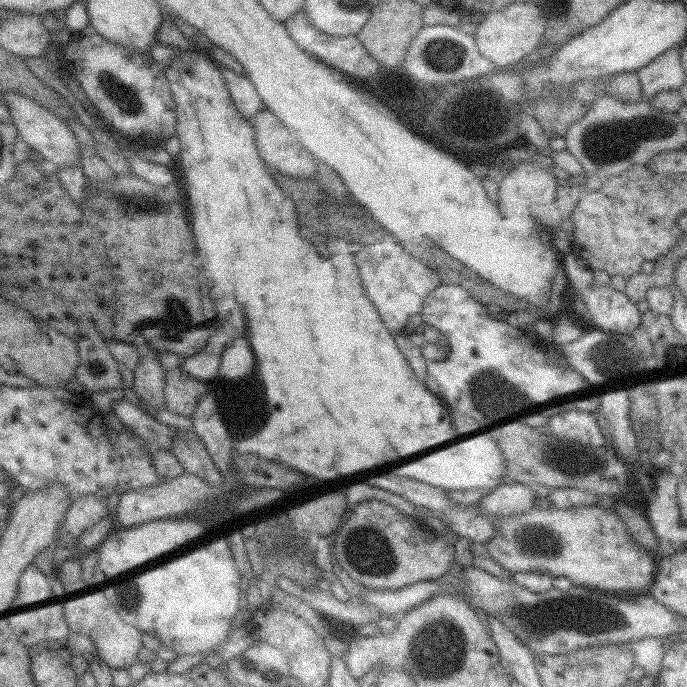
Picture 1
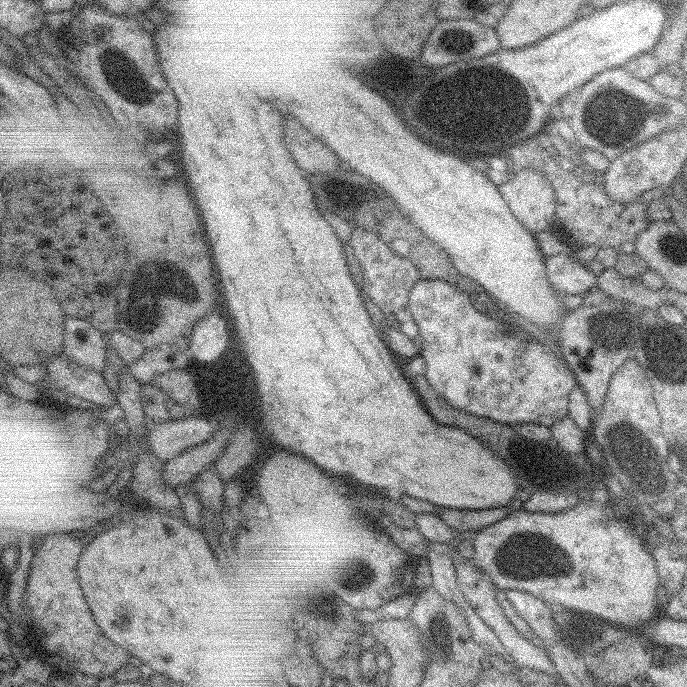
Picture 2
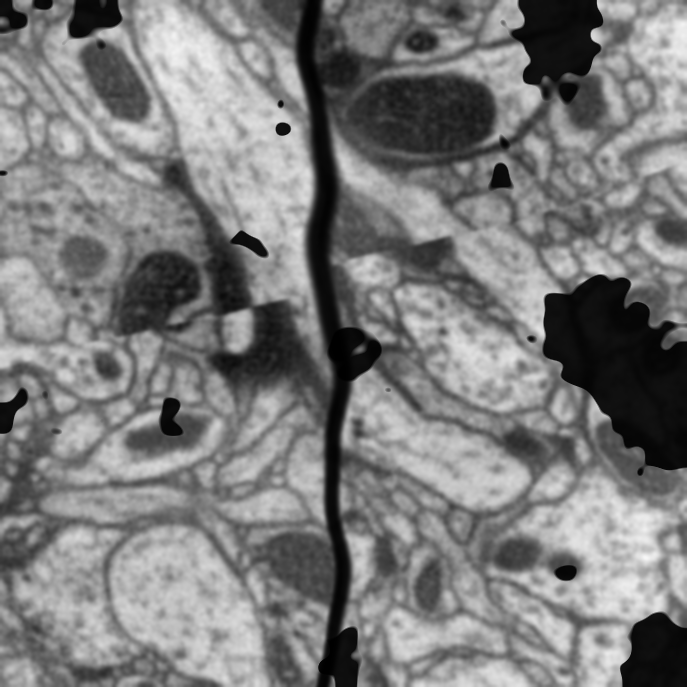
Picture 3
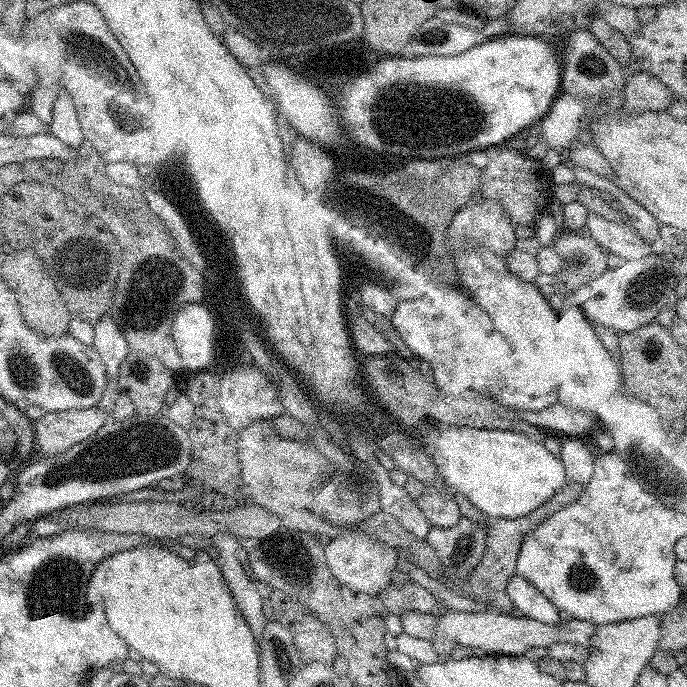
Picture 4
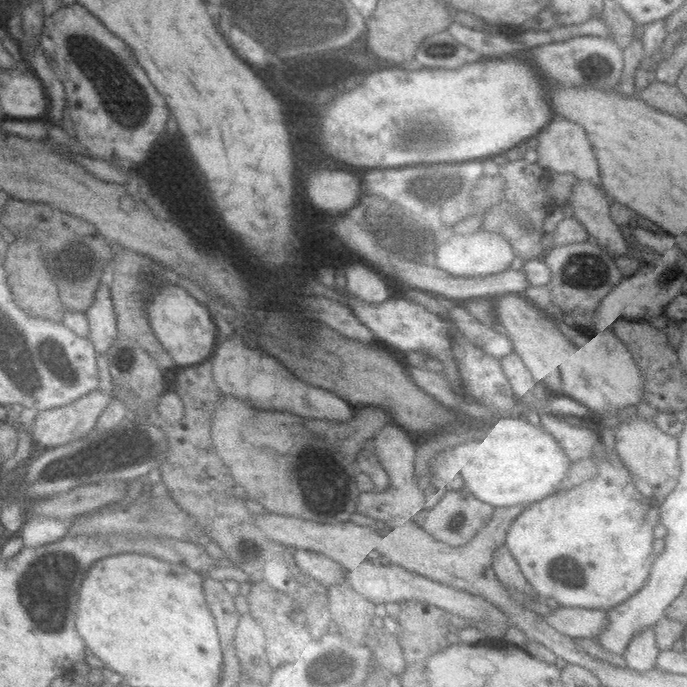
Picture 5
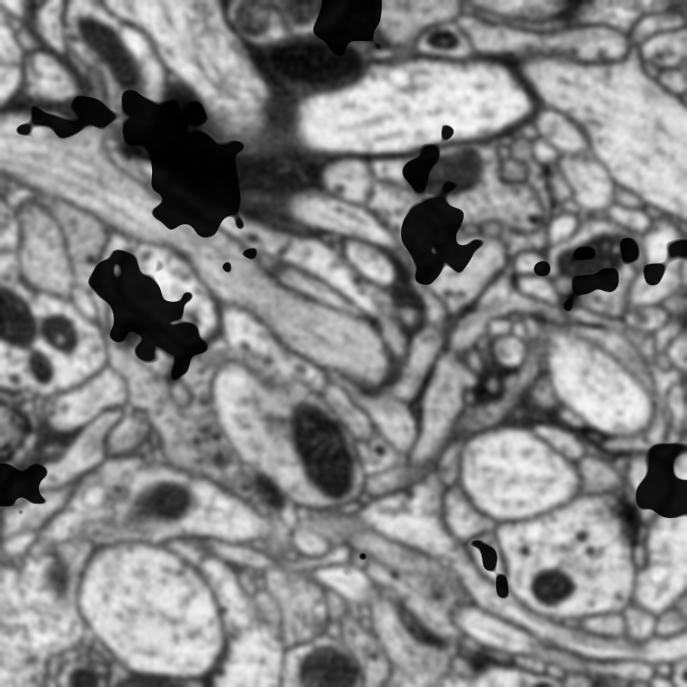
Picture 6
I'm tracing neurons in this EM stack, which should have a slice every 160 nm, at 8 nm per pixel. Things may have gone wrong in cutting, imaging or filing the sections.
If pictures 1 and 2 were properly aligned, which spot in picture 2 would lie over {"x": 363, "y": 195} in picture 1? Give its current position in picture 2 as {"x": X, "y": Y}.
{"x": 373, "y": 184}

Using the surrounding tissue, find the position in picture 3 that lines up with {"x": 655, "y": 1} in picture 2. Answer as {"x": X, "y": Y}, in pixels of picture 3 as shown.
{"x": 633, "y": 6}

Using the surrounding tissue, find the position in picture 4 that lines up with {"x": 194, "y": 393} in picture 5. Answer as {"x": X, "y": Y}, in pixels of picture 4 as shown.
{"x": 201, "y": 393}

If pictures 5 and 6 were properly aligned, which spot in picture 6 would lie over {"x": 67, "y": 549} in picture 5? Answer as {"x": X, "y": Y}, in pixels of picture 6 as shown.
{"x": 76, "y": 537}

